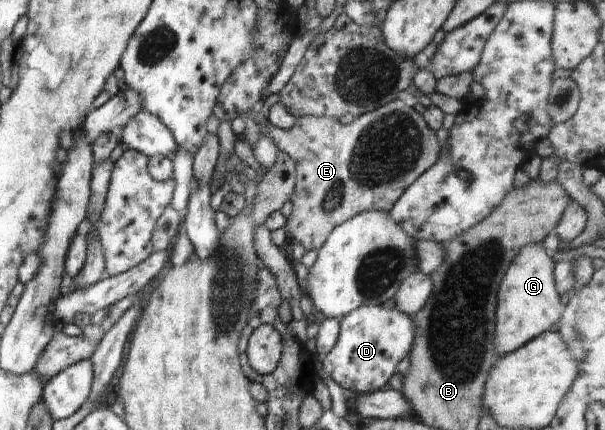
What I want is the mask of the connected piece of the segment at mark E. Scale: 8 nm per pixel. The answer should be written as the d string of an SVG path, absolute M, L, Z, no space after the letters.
M399 99L392 100L392 102L388 102L375 110L366 112L365 114L354 118L346 125L344 125L337 117L330 117L329 115L321 115L320 117L303 115L297 118L298 121L289 129L280 129L269 122L263 128L263 134L275 143L277 149L288 154L297 167L296 183L289 200L291 201L291 204L293 204L293 208L286 220L285 230L295 243L299 243L305 248L306 252L309 250L319 250L327 240L331 230L336 226L343 224L346 220L349 220L353 215L368 211L369 209L376 211L390 211L395 202L399 200L399 197L407 190L407 187L412 182L415 182L415 180L417 180L417 178L419 178L426 170L429 170L440 157L441 146L439 140L437 140L436 131L425 122L422 115L415 111L413 107L407 106L407 104Z

